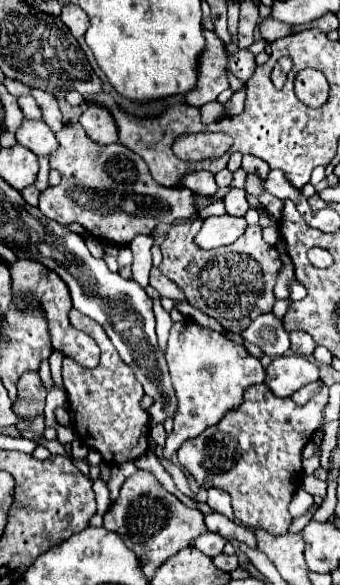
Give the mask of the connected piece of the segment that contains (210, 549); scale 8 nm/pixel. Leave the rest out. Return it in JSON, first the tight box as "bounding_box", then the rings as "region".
{"bounding_box":[190,530,228,558],"region":[[[208,530],[208,532],[200,534],[200,536],[196,536],[190,546],[194,546],[196,550],[200,550],[202,554],[214,558],[214,556],[218,556],[218,554],[222,552],[222,548],[224,548],[226,542],[228,542],[228,540],[226,540],[224,536],[220,536],[218,532],[210,532],[210,530]]]}

